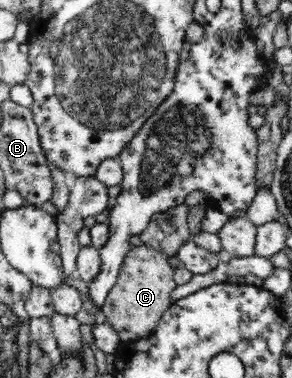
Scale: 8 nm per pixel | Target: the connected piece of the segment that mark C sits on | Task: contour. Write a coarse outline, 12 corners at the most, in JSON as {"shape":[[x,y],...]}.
{"shape":[[131,247],[100,310],[122,341],[154,332],[174,268]]}

